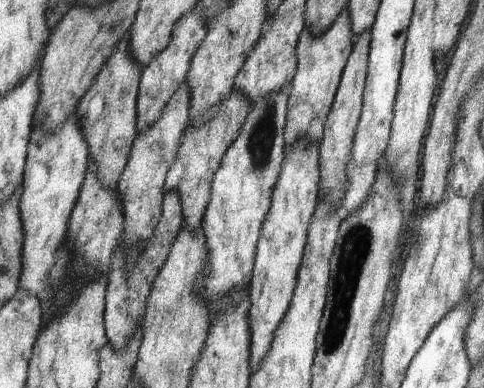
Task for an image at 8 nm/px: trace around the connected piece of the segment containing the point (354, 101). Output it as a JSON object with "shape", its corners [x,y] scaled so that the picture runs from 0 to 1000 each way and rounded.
{"shape":[[[754,77],[754,88],[742,88],[738,103],[727,113],[725,134],[713,157],[688,263],[671,304],[665,353],[655,387],[655,428],[659,430],[659,469],[655,469],[655,523],[680,521],[680,531],[692,546],[705,544],[705,510],[713,500],[713,433],[725,402],[725,376],[729,376],[729,345],[738,330],[742,309],[748,237],[756,198],[756,165],[762,134],[764,77]]]}

